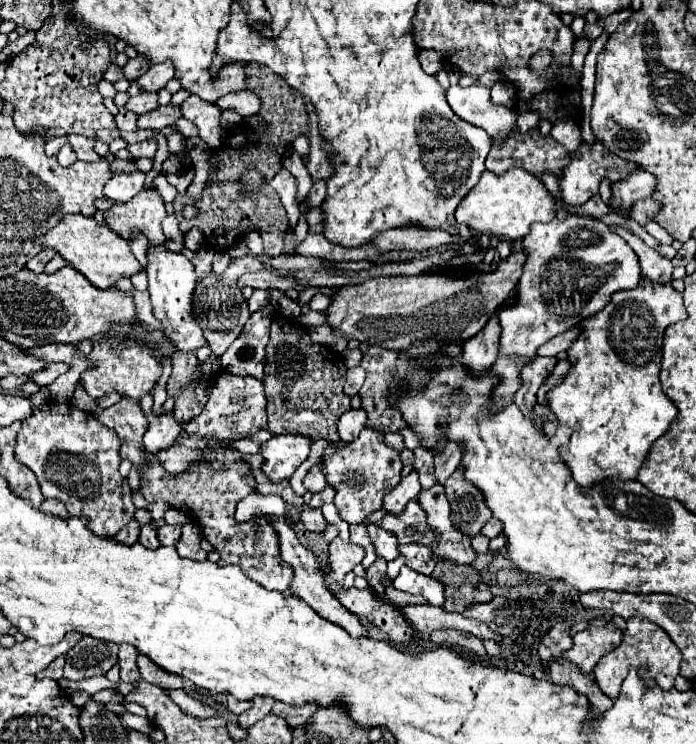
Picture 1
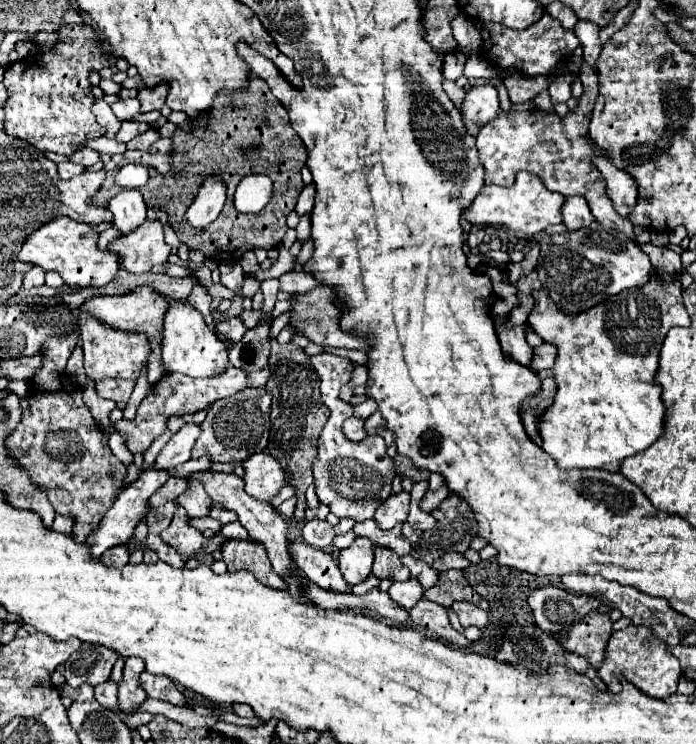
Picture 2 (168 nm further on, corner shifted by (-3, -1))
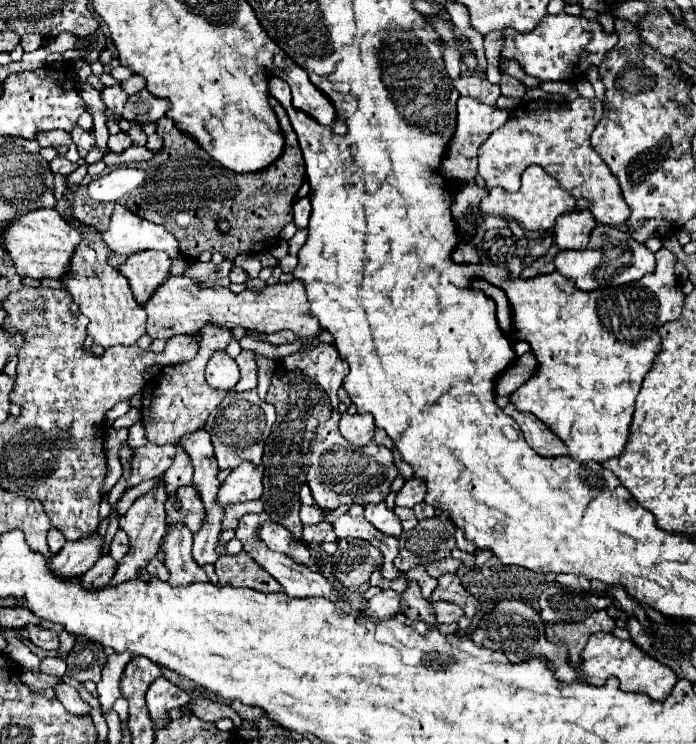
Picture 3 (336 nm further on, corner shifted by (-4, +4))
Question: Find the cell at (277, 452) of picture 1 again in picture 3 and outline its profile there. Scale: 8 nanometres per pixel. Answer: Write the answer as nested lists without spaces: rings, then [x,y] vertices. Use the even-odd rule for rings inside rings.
[[[245,460],[219,486],[217,504],[227,506],[227,504],[237,504],[237,502],[257,500],[263,494],[261,480],[263,480],[263,468],[255,468],[249,460]]]

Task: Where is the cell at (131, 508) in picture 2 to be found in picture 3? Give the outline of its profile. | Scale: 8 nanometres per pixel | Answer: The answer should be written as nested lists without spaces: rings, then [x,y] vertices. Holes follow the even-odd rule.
[[[97,534],[87,540],[67,542],[63,550],[49,560],[51,572],[55,572],[55,576],[85,574],[97,562],[101,546],[103,546],[103,538]]]

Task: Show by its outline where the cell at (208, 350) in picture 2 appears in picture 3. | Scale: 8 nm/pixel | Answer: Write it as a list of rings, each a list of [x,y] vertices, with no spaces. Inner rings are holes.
[[[217,352],[211,356],[207,370],[207,384],[215,390],[233,390],[235,384],[239,382],[239,368],[235,360],[227,356],[227,352]]]

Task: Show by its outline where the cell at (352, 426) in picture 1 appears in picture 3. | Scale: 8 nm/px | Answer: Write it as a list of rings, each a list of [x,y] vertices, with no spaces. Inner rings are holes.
[[[341,414],[339,420],[339,432],[345,440],[349,440],[355,446],[365,446],[373,440],[373,432],[375,432],[375,424],[371,420],[371,416],[367,414]]]

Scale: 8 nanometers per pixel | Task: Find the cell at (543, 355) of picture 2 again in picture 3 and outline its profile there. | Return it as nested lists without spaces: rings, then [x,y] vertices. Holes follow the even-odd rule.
[[[531,352],[523,354],[521,358],[515,360],[515,364],[511,364],[511,368],[507,368],[505,372],[499,374],[499,380],[495,380],[495,394],[497,396],[509,396],[515,388],[519,388],[525,380],[529,380],[529,376],[535,372],[537,368],[537,360]]]

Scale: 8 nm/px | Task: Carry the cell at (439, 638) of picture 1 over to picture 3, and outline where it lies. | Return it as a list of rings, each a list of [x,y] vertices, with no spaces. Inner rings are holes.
[[[409,580],[407,590],[403,592],[403,608],[401,608],[401,612],[411,620],[423,620],[427,624],[437,626],[437,620],[435,620],[435,614],[433,614],[429,602],[421,596],[421,590],[413,580]]]

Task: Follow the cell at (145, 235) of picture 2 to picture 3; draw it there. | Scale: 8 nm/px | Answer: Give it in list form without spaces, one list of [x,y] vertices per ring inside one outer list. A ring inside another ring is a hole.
[[[137,252],[129,256],[127,262],[121,266],[121,274],[129,280],[133,296],[139,306],[145,306],[147,300],[155,294],[155,288],[167,280],[171,270],[171,260],[167,252]]]

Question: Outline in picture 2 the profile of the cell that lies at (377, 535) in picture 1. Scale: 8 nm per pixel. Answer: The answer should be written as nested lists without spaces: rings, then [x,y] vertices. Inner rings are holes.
[[[376,545],[374,549],[374,567],[372,573],[378,579],[392,579],[392,581],[406,581],[410,577],[410,571],[406,565],[402,565],[400,557],[396,553],[390,553],[390,549],[382,549]]]

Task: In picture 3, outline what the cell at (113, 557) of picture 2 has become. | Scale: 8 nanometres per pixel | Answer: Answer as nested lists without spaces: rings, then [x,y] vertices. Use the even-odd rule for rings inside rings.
[[[101,556],[95,568],[91,568],[91,572],[85,572],[83,584],[87,584],[87,588],[105,588],[113,578],[115,568],[117,568],[117,562],[111,556]]]

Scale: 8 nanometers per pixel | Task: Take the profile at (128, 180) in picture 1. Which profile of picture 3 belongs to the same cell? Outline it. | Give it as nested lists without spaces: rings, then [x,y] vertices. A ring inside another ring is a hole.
[[[115,204],[115,214],[111,218],[109,230],[103,232],[103,240],[113,252],[121,256],[131,256],[143,250],[161,250],[167,254],[177,250],[177,240],[173,234],[169,234],[159,224],[135,216],[121,204]]]

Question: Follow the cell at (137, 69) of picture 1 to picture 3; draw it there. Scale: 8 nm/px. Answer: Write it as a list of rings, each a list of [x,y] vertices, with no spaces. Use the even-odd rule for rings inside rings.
[[[133,74],[129,80],[125,80],[125,82],[121,82],[121,88],[131,96],[131,94],[137,94],[137,92],[141,92],[143,88],[145,88],[145,80],[141,78],[141,76],[137,76],[137,74]]]

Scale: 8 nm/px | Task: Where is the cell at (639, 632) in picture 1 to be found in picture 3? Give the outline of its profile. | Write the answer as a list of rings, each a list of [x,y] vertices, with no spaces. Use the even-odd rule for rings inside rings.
[[[603,632],[593,634],[581,652],[581,660],[583,660],[579,666],[581,682],[591,682],[601,686],[609,676],[615,676],[623,692],[641,692],[653,700],[665,700],[677,682],[675,674],[667,666],[643,654],[639,648],[635,648],[631,640],[619,640],[613,634],[603,634]]]

